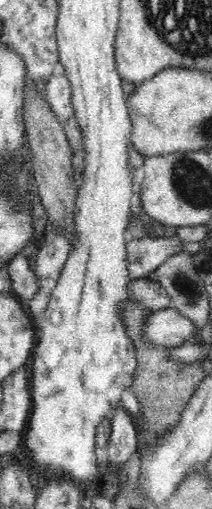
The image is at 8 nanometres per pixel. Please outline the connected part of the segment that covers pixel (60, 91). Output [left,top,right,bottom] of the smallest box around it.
[45,73,74,123]

